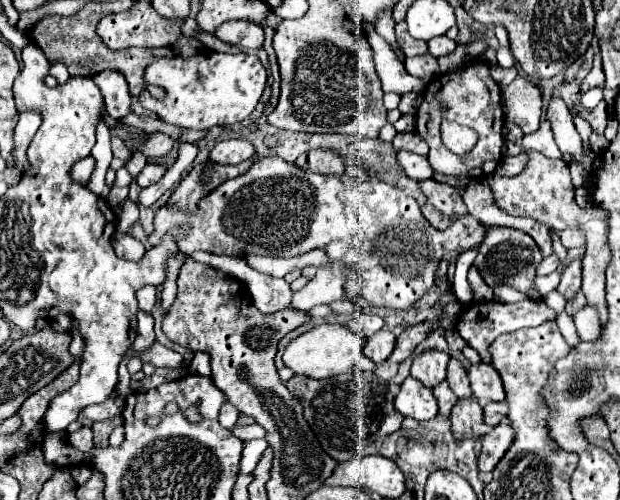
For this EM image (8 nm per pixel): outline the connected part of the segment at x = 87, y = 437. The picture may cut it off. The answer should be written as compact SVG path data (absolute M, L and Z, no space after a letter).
M81 427L79 431L69 435L69 443L77 451L91 451L93 449L93 431L89 427Z

